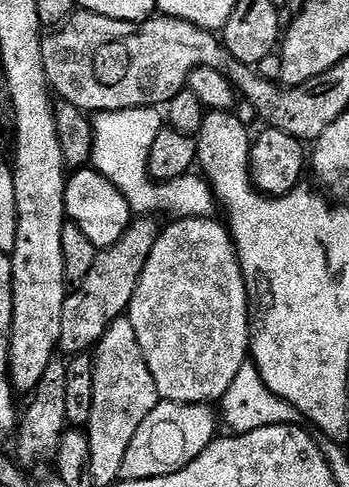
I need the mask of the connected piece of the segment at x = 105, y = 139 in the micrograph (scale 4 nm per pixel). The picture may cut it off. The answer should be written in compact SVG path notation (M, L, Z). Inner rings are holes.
M155 107L96 113L93 117L95 147L91 151L90 164L102 177L112 181L117 187L117 191L121 191L121 195L125 195L132 214L160 215L159 213L168 213L168 218L171 219L214 218L220 212L221 206L215 200L211 184L202 176L188 175L172 181L151 180L147 171L149 151L153 148L153 139L157 139L157 135L164 127L164 114Z

